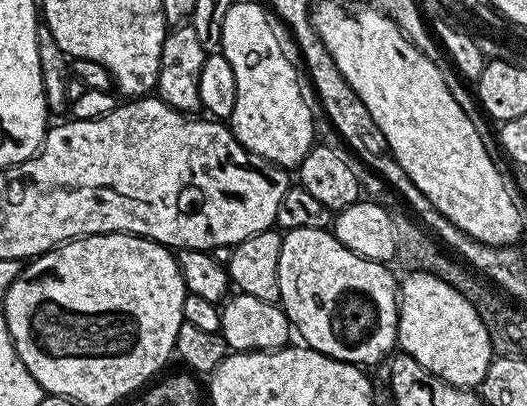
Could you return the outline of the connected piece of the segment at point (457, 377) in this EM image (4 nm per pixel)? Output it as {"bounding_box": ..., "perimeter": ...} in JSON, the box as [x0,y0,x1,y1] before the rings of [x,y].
{"bounding_box":[397,271,496,389],"perimeter":[[[417,271],[405,275],[398,291],[397,348],[449,385],[461,389],[481,386],[496,354],[476,307],[436,275]]]}

